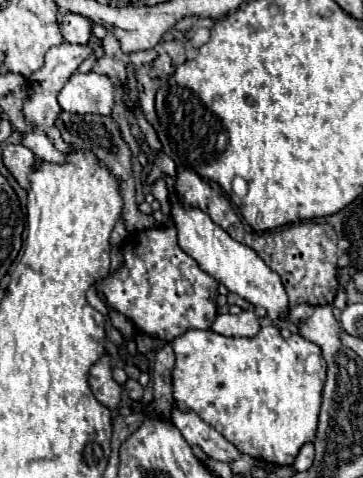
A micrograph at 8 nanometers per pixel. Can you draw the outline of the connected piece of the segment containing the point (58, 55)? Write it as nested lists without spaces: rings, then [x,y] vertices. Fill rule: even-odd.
[[[62,42],[62,44],[58,44],[58,46],[54,46],[54,48],[48,50],[44,68],[38,70],[38,72],[34,72],[34,74],[30,76],[30,80],[34,80],[34,84],[30,84],[32,94],[30,94],[30,102],[24,106],[24,114],[26,114],[26,118],[28,118],[34,126],[40,126],[40,128],[46,132],[46,136],[52,140],[52,144],[54,144],[60,152],[64,152],[64,154],[66,154],[66,152],[72,152],[74,148],[72,148],[70,144],[66,144],[66,142],[58,136],[58,130],[54,128],[54,120],[56,120],[58,112],[62,112],[56,96],[58,96],[62,84],[66,84],[66,80],[70,78],[70,74],[72,74],[72,72],[80,66],[80,62],[86,60],[90,54],[94,54],[92,42],[88,42],[88,44]]]

